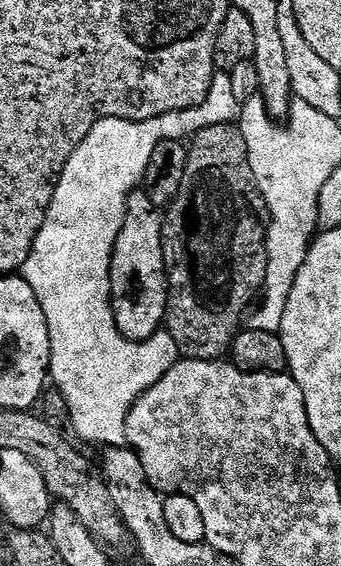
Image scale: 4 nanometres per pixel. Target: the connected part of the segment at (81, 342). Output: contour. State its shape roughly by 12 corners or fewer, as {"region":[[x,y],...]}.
{"region":[[235,108],[104,119],[64,167],[20,270],[86,441],[127,444],[176,339],[120,335],[110,257],[152,151]]}

